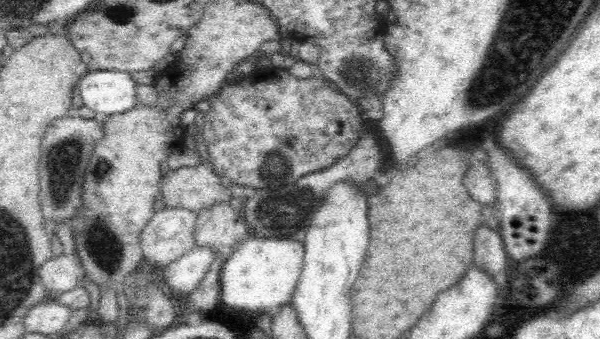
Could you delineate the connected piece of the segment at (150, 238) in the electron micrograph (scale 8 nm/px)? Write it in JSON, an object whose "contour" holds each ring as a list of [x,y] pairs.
{"contour":[[[160,206],[142,230],[142,252],[144,260],[158,270],[170,266],[176,258],[196,246],[194,228],[198,212],[184,208]]]}

